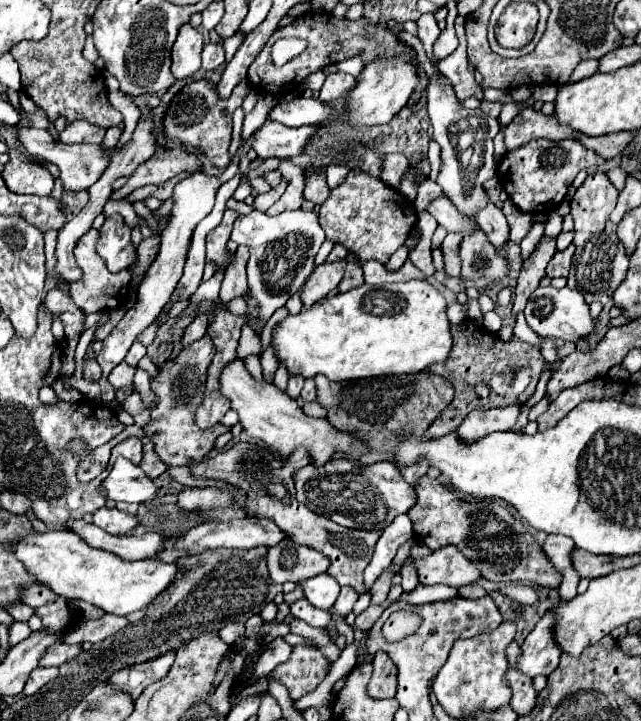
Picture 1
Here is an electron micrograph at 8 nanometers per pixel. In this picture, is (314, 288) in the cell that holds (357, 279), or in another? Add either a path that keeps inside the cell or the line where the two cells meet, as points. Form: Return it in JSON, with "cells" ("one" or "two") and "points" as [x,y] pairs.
{"cells":"two","points":[[338,287],[341,284],[342,278],[344,277],[347,261]]}

